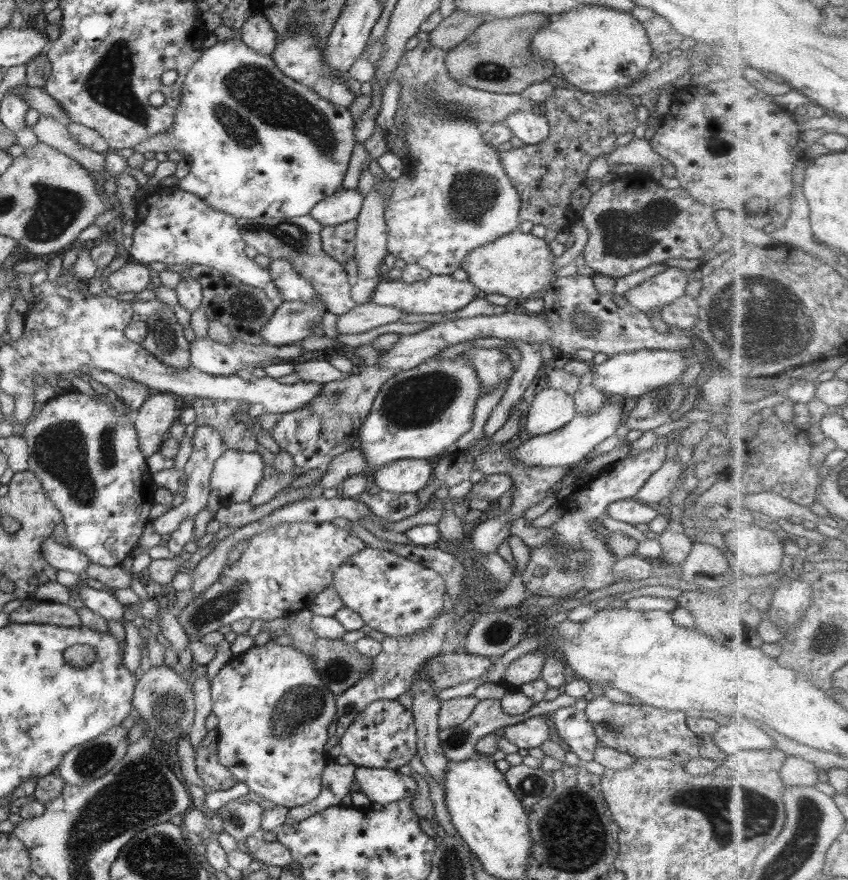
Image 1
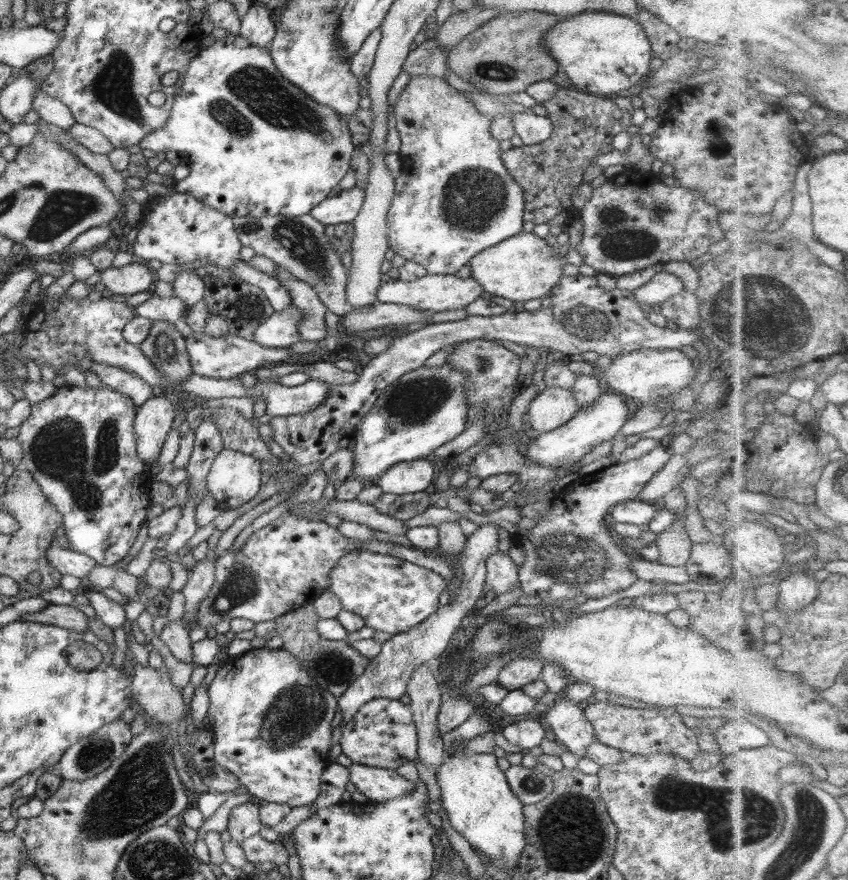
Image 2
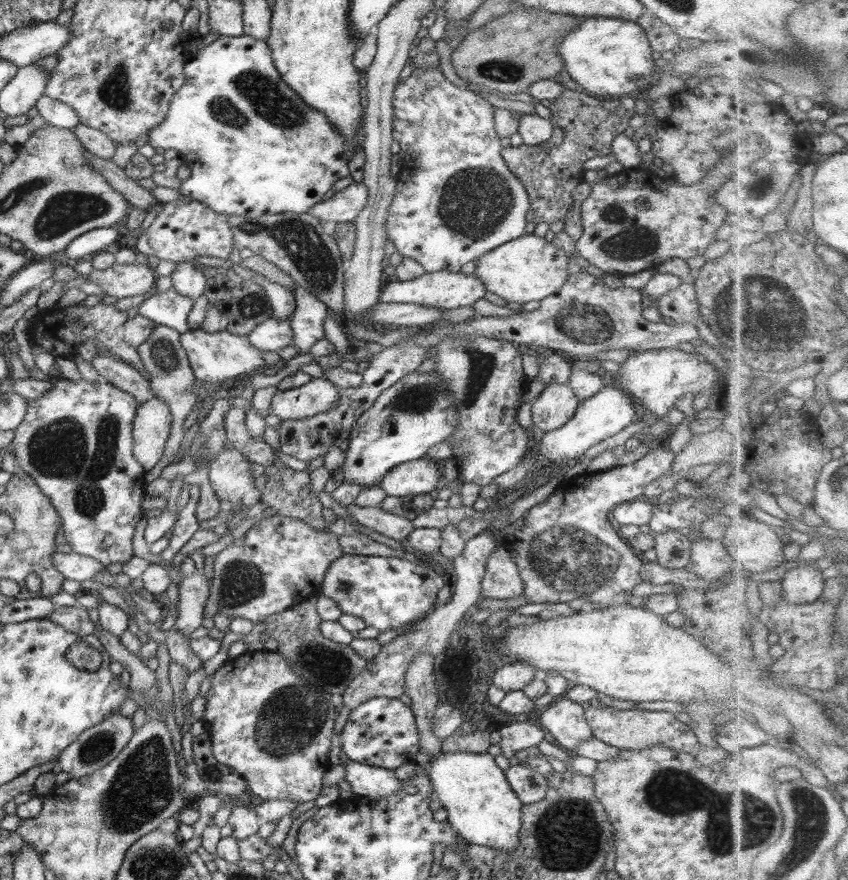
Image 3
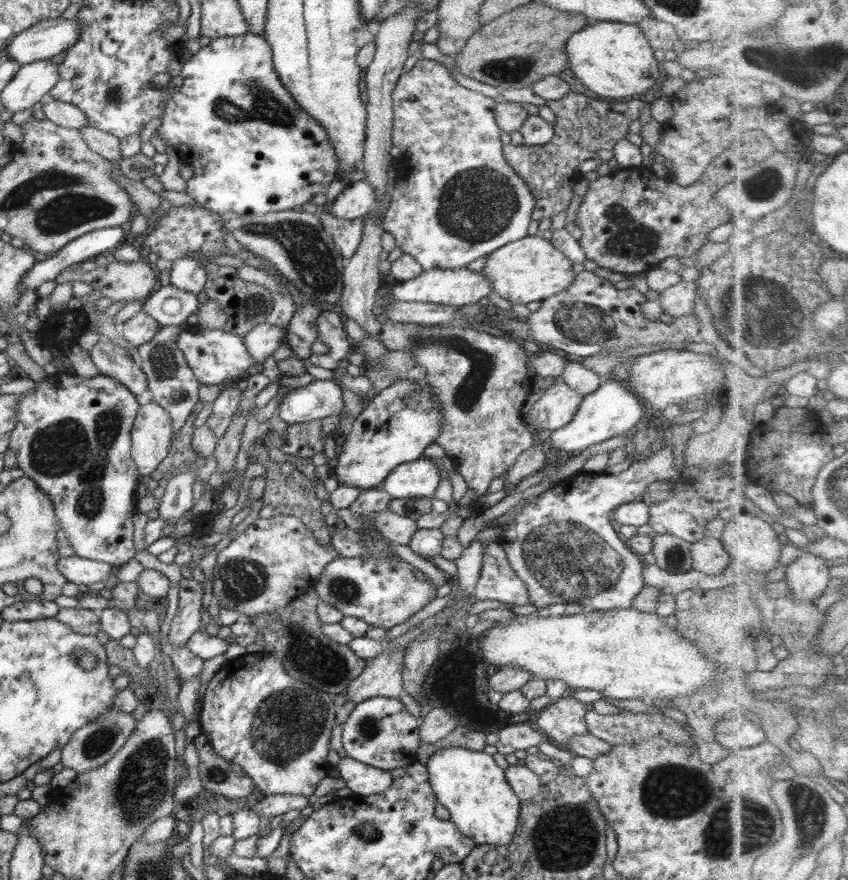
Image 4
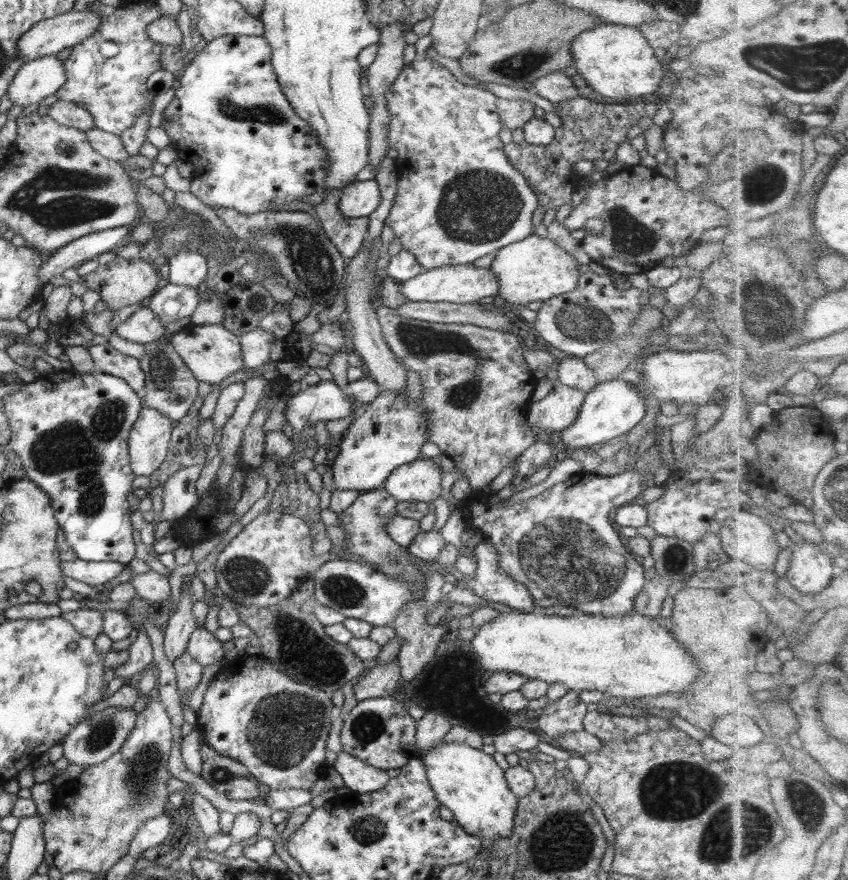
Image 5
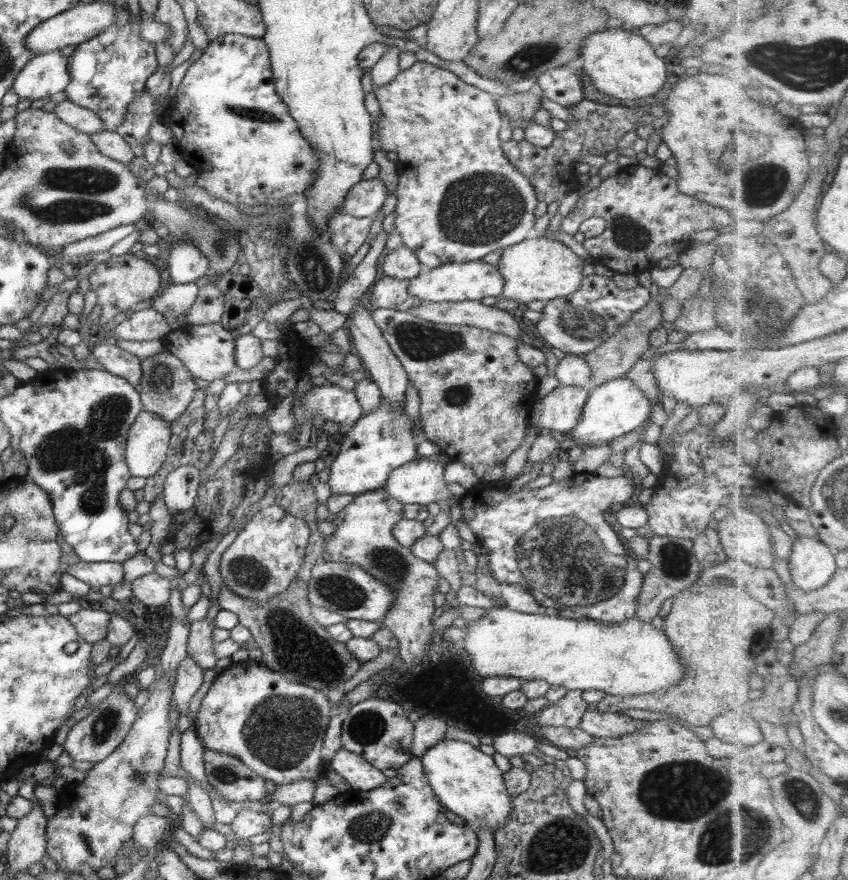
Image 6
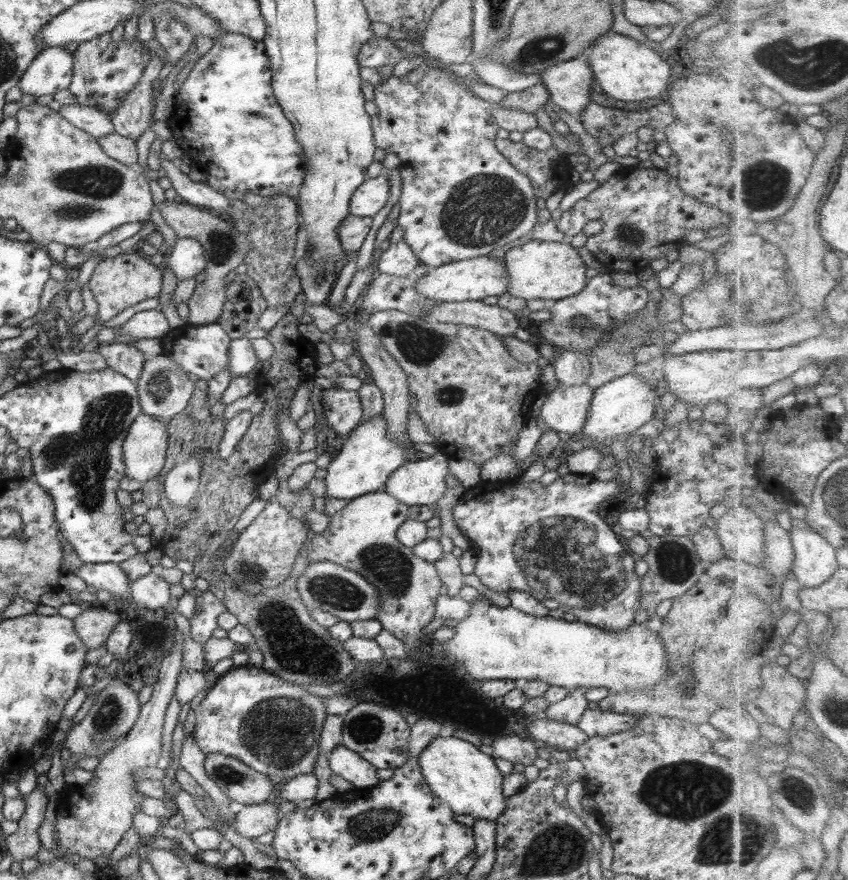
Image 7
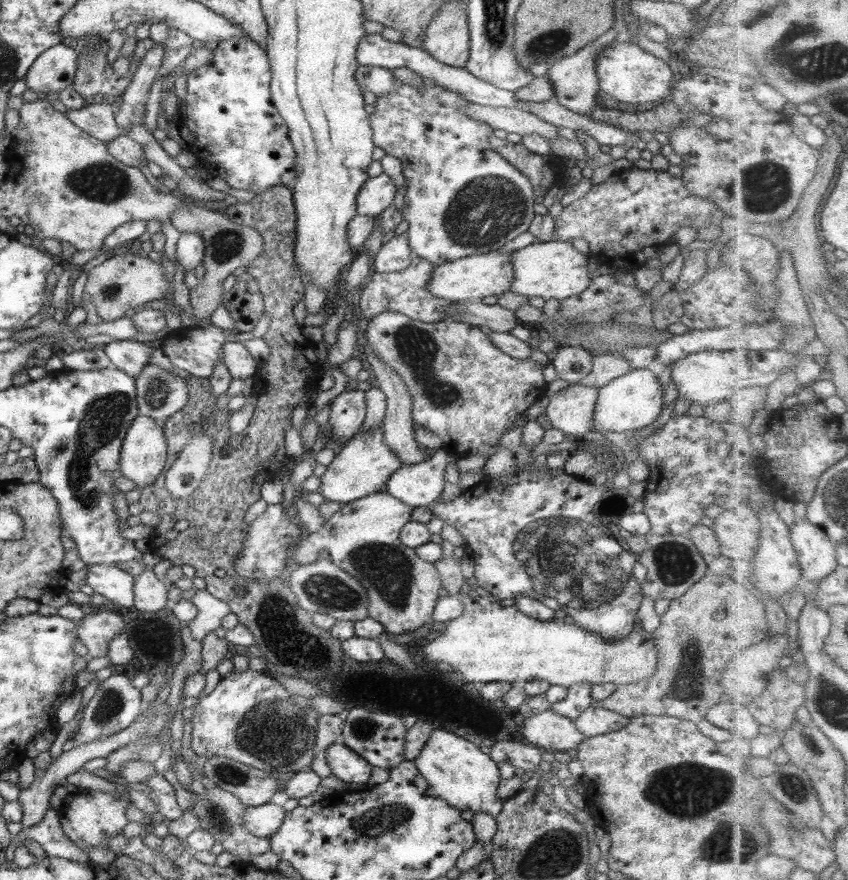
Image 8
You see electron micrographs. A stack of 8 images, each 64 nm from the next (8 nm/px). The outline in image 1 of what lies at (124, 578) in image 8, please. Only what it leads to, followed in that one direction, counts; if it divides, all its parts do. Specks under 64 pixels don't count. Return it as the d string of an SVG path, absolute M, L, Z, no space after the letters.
M54 537L46 538L41 544L42 556L48 564L51 564L56 570L67 570L80 574L86 570L89 558L79 550L60 544Z

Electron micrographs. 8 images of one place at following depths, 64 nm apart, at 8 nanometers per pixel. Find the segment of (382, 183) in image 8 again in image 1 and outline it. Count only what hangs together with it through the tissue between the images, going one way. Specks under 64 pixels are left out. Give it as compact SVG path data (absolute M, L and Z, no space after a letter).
M344 189L327 196L310 211L310 216L323 227L338 226L354 220L361 211L363 196L357 189Z

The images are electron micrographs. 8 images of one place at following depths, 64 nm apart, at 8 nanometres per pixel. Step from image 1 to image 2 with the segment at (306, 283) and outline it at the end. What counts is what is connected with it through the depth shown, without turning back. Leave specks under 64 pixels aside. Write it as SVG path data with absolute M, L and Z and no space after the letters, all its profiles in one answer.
M277 265L277 271L276 278L286 290L289 290L291 302L302 311L303 318L299 322L301 340L316 342L326 338L324 314L327 308L317 292L309 284L288 272L288 269Z

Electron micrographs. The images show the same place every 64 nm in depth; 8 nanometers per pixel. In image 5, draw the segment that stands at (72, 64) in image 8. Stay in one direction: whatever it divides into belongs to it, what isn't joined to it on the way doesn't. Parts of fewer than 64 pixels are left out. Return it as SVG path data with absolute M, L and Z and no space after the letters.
M56 55L26 61L18 69L5 96L14 106L26 107L55 94L66 79L63 62Z

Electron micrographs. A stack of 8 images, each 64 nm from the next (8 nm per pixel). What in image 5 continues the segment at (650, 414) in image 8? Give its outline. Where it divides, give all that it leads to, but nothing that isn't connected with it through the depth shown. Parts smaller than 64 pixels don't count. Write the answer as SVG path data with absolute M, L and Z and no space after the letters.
M621 379L599 383L586 393L576 422L560 432L562 440L559 443L559 452L567 454L574 449L588 450L595 446L602 446L613 438L629 433L637 426L636 424L640 423L645 414L645 398L632 383Z

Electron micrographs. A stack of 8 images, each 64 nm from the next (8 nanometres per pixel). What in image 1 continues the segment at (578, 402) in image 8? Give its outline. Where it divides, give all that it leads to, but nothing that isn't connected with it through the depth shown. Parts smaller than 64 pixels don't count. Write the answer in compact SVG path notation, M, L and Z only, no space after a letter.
M549 387L538 392L529 405L526 432L532 437L558 431L577 416L573 396Z

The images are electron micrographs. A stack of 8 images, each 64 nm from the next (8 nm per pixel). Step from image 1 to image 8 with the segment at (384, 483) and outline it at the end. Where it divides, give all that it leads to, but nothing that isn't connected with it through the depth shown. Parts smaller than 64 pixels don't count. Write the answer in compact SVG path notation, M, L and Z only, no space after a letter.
M438 449L424 462L403 464L390 476L383 492L412 508L430 506L443 493L448 455Z

